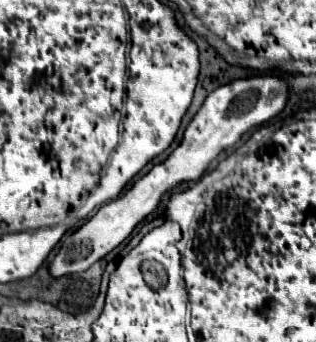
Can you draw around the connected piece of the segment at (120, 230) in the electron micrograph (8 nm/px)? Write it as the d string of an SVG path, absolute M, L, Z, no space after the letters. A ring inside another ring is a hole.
M255 75L247 79L235 79L227 85L217 87L213 93L207 95L203 101L203 107L197 111L197 115L187 125L181 143L175 147L175 151L159 165L155 165L147 175L139 177L129 191L125 191L121 197L105 203L89 221L85 221L77 231L71 235L65 235L61 239L61 247L55 255L55 259L49 263L49 275L53 279L59 279L63 275L73 275L87 271L93 263L103 259L109 251L113 251L123 239L131 235L137 223L141 223L161 201L163 193L177 187L185 181L197 181L201 173L205 173L207 165L227 147L235 145L243 133L249 129L255 129L281 113L285 109L285 103L289 99L287 81L281 75ZM273 91L279 91L279 95L271 97Z

